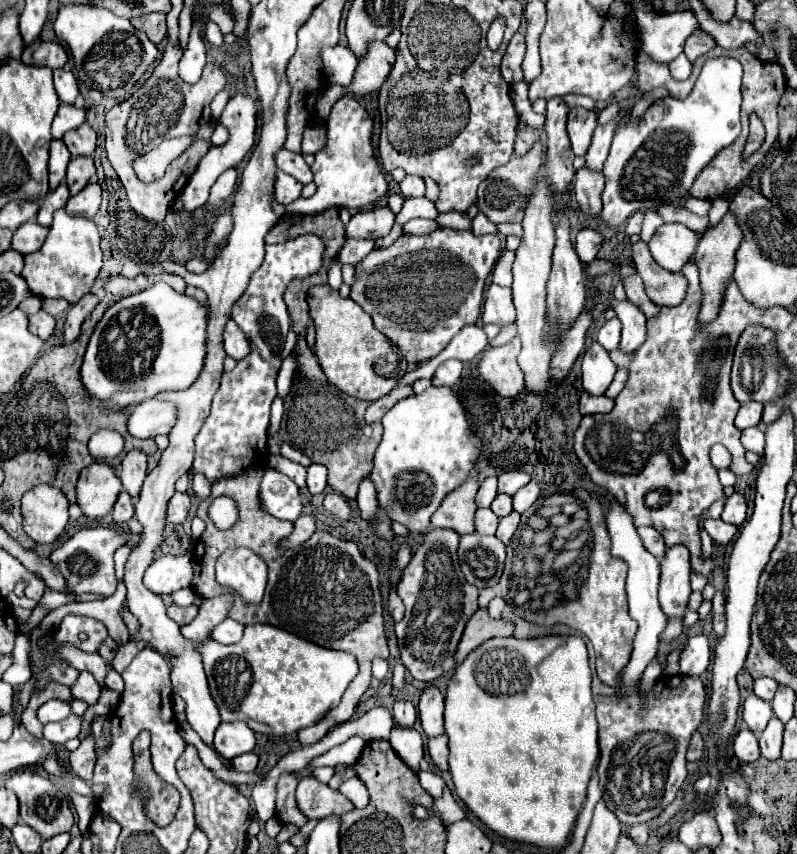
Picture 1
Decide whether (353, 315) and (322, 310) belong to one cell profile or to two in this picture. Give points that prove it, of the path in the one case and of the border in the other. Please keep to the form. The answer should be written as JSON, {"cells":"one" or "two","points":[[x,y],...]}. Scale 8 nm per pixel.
{"cells":"one","points":[[338,308]]}

